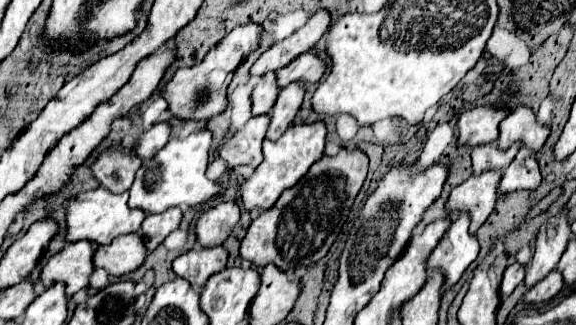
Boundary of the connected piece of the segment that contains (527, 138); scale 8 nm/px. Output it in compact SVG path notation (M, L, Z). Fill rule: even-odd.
M515 107L503 121L501 121L501 135L499 135L499 147L509 149L515 141L521 141L535 153L543 147L543 143L549 137L549 127L537 123L537 115L531 107Z

